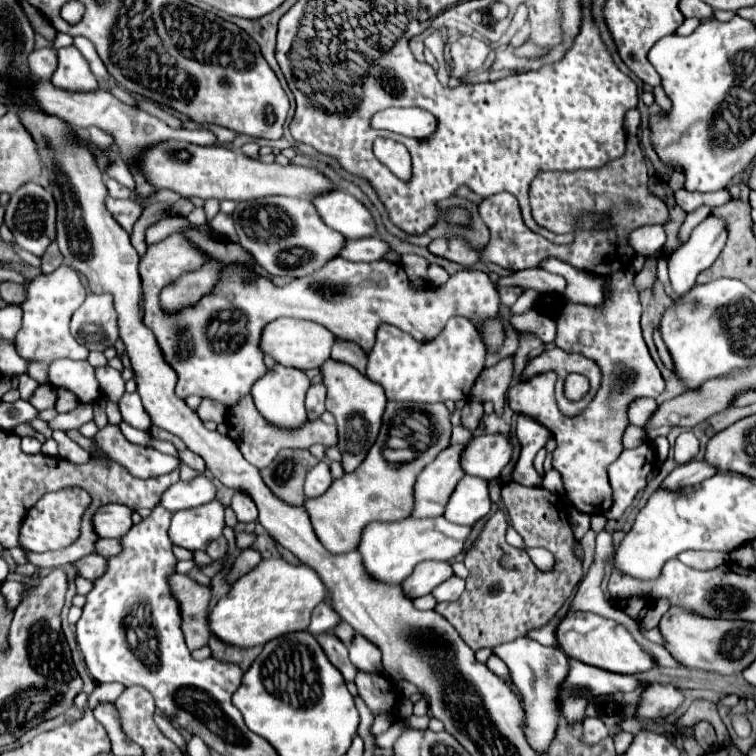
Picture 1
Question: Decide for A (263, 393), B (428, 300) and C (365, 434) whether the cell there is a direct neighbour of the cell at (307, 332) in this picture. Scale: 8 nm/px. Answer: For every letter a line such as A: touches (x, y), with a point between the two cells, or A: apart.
A: touches (290, 366)
B: touches (295, 318)
C: touches (324, 362)

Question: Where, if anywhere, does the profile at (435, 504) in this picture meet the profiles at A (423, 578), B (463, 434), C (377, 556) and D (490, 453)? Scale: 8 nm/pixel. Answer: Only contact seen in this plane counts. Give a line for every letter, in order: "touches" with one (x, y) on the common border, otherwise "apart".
A: apart
B: touches (458, 444)
C: touches (426, 517)
D: touches (460, 460)

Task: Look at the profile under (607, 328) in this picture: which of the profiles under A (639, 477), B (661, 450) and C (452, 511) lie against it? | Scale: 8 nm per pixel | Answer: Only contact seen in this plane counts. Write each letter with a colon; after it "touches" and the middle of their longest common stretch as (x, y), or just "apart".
A: touches (609, 481)
B: apart
C: apart

